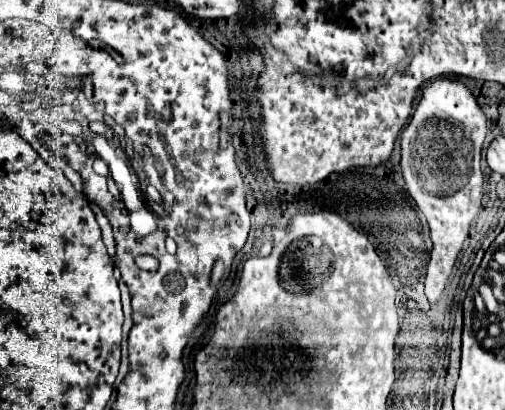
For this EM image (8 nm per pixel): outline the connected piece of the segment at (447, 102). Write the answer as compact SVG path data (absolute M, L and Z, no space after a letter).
M439 77L423 87L421 101L401 133L401 169L407 193L415 199L431 229L431 259L427 265L425 295L429 303L437 303L457 255L469 235L469 225L477 215L483 199L481 147L487 135L487 117L475 95L457 79Z

